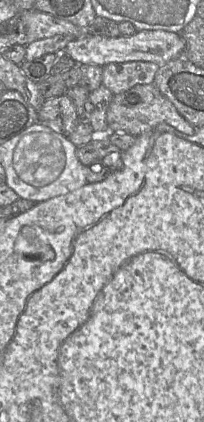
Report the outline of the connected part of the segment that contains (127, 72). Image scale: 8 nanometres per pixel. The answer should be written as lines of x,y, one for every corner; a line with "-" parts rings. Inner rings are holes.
144,61
111,63
103,66
102,85
117,95
136,85
153,84
158,69
157,64

